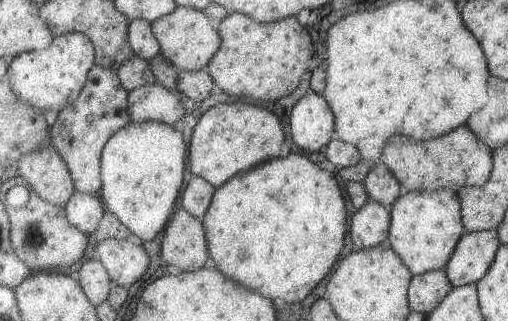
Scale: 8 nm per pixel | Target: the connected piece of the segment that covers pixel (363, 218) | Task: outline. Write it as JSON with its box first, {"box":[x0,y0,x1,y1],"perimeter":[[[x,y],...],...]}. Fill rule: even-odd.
{"box":[350,199,392,250],"perimeter":[[[371,199],[357,210],[350,224],[350,239],[355,250],[364,250],[388,243],[392,227],[392,206]]]}

